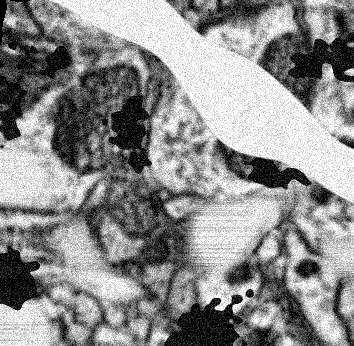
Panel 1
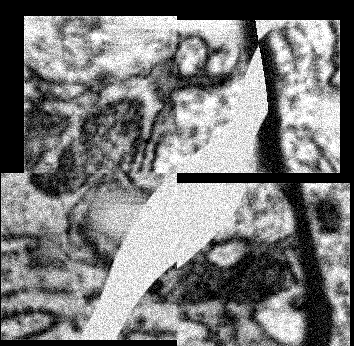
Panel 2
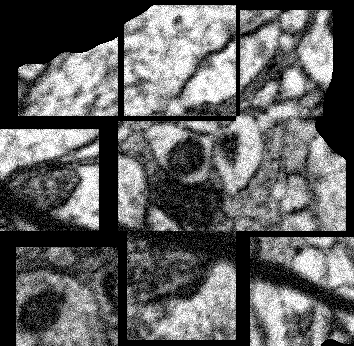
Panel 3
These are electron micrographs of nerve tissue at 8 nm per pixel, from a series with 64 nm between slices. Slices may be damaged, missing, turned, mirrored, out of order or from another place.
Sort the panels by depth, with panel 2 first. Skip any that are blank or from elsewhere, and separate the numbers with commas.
2, 1, 3

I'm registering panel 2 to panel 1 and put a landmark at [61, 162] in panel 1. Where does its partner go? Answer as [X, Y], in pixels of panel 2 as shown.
[44, 191]

